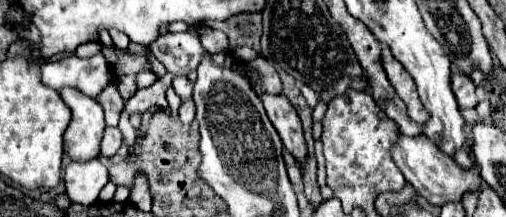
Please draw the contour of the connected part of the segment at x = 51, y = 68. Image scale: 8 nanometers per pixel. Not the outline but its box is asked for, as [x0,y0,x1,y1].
[43,53,113,97]

